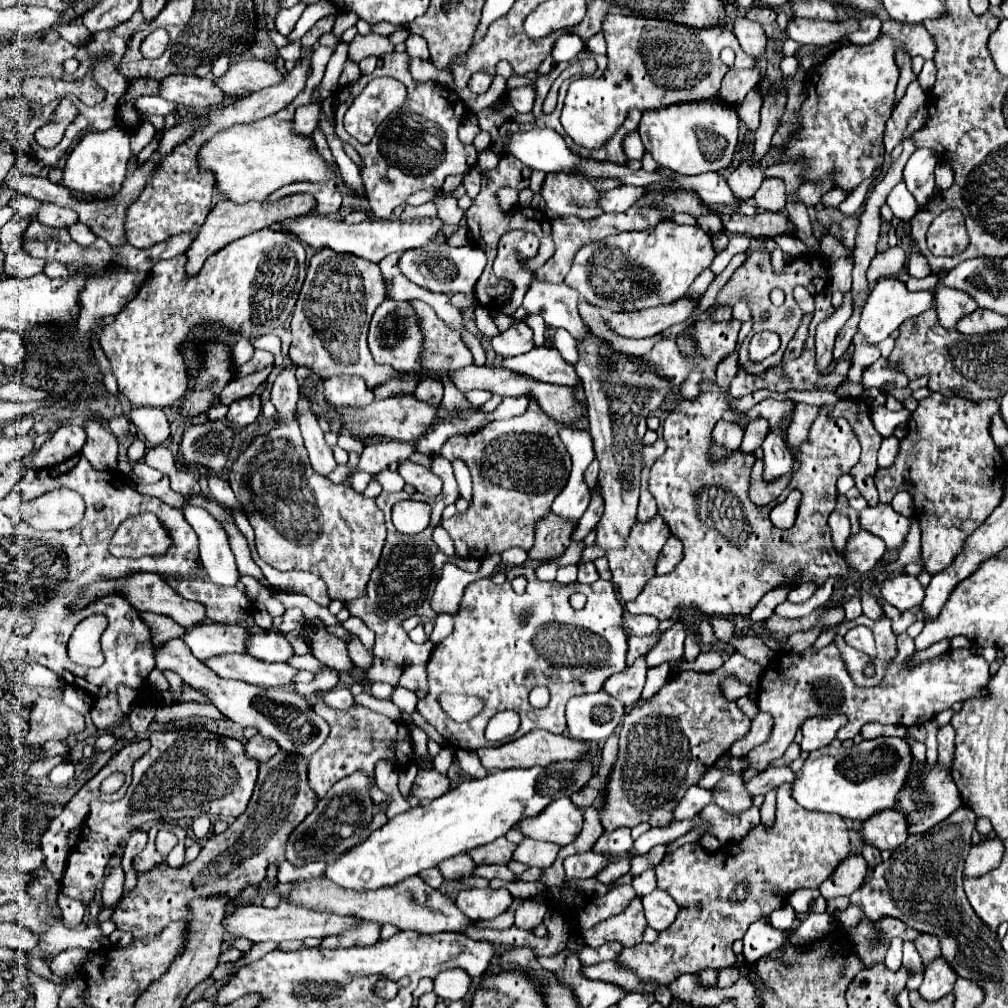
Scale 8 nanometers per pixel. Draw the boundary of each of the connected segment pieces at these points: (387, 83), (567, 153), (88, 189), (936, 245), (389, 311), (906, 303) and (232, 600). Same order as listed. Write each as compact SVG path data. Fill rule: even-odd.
M393 77L373 79L345 113L345 129L359 143L369 143L383 119L399 109L407 99L407 89Z
M531 129L531 131L519 131L519 133L507 133L505 141L503 141L503 149L505 153L517 157L521 163L525 163L527 167L533 167L533 169L539 169L539 171L567 171L567 173L577 173L577 175L583 175L587 179L617 179L621 183L627 183L627 185L637 185L637 187L645 187L645 185L651 185L651 183L665 183L665 185L671 185L673 183L665 177L665 175L657 175L657 173L647 173L643 169L639 171L633 171L629 169L627 165L619 165L619 163L603 163L603 161L595 161L595 159L587 159L587 157L581 157L579 153L571 151L565 143L565 139L553 131L553 129Z
M107 129L107 131L89 131L85 137L77 143L73 149L73 163L65 163L65 187L79 191L79 193L91 193L97 199L113 197L125 179L127 173L127 161L131 157L129 147L129 133L125 129Z
M947 209L935 217L927 231L927 245L933 255L959 255L969 245L963 213Z
M385 299L373 313L369 327L369 349L373 353L373 359L375 363L389 365L399 373L399 381L381 383L377 391L373 391L377 401L395 395L413 395L413 391L417 389L421 377L421 355L423 355L423 333L419 321L421 319L409 301Z
M883 277L875 283L875 287L871 289L867 303L863 307L861 313L861 323L859 323L859 331L867 337L869 345L875 345L879 341L883 341L885 337L889 337L903 321L913 319L917 315L921 315L923 311L931 309L935 305L935 293L931 291L919 291L919 293L911 293L905 285L905 281L897 279L897 277Z
M167 579L167 583L181 597L203 603L213 623L241 623L253 613L253 603L237 587L221 587L203 579Z

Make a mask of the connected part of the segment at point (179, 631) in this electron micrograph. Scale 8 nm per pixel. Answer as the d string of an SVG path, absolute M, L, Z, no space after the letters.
M143 613L141 617L145 617L145 623L149 623L149 629L153 631L153 643L155 645L165 645L171 639L185 635L185 627L177 625L173 619L165 617L165 615Z

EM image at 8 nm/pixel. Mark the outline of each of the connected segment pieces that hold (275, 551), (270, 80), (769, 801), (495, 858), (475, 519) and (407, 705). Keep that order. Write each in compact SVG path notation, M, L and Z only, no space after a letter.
M295 365L285 367L271 389L271 403L277 407L277 421L269 433L263 433L253 439L253 443L241 451L237 461L229 469L229 483L235 491L239 503L243 505L249 523L255 529L257 551L263 561L279 571L309 571L321 577L327 585L329 599L339 599L343 603L363 597L371 571L377 567L381 549L385 545L385 521L381 509L373 499L365 499L355 493L351 487L335 485L327 477L319 475L311 463L303 445L301 429L297 423L297 395L299 385L295 379Z
M243 59L229 67L227 75L215 79L225 95L245 97L249 93L261 91L275 83L281 83L285 75L277 69L275 63L263 59Z
M771 789L765 795L765 803L761 805L761 823L773 823L773 819L775 819L775 799L777 799L777 789Z
M499 837L493 843L487 843L483 847L475 847L473 851L469 851L475 859L477 865L483 863L497 863L497 865L507 865L515 853L517 845L507 841L507 837Z
M531 401L525 415L493 421L485 425L481 431L477 431L475 435L469 435L469 437L453 435L445 441L441 455L449 461L455 457L463 459L467 467L471 469L471 477L473 477L473 499L467 511L457 513L447 521L441 521L441 527L455 541L455 553L459 557L485 559L493 553L503 553L505 549L511 549L511 547L521 547L525 551L533 547L533 525L537 519L545 517L553 499L565 487L569 479L569 471L571 471L571 459L569 459L569 453L565 451L565 445L561 443L557 435L557 427L561 427L561 423L551 421L537 407L537 403Z
M395 687L393 695L391 695L391 701L393 701L401 711L413 713L413 711L415 711L415 705L417 705L417 695L415 695L415 691L409 691L409 689L405 689L405 687Z

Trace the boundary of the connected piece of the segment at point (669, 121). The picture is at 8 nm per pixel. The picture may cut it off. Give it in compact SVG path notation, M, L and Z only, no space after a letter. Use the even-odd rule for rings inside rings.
M715 99L677 103L657 111L645 111L639 123L639 135L645 149L653 155L659 167L669 167L679 175L699 175L705 171L727 169L737 147L737 133L737 111Z

